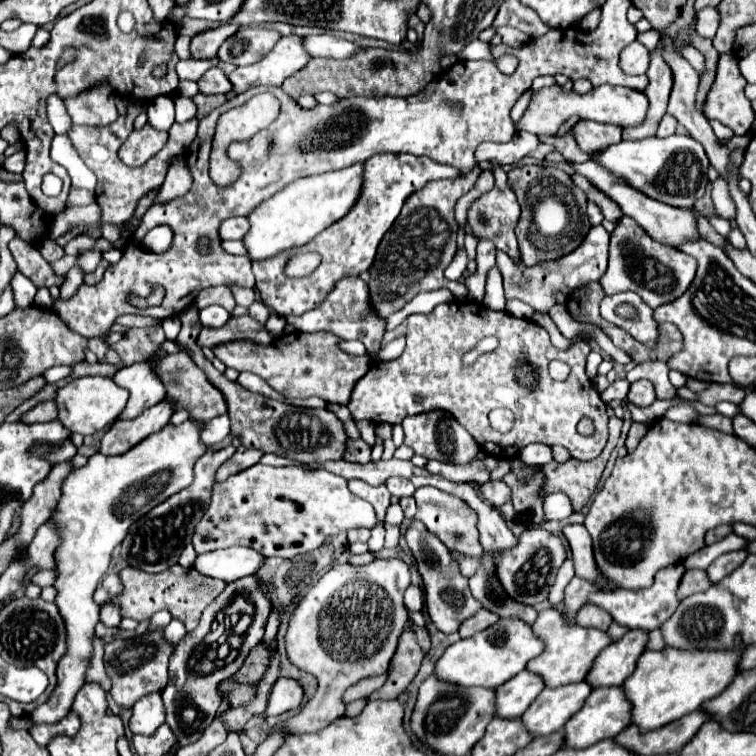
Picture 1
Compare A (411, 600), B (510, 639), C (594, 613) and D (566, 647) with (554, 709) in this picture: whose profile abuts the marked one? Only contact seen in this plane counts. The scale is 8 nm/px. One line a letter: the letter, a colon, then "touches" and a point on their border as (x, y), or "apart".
A: apart
B: apart
C: apart
D: touches (564, 684)

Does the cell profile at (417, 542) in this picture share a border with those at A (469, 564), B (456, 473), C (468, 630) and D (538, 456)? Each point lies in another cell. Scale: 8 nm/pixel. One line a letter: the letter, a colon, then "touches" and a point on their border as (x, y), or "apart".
A: touches (457, 565)
B: apart
C: touches (468, 618)
D: apart

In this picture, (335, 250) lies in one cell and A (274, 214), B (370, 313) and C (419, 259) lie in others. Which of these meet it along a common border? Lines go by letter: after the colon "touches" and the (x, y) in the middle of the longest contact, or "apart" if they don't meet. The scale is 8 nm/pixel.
A: touches (324, 228)
B: touches (325, 299)
C: touches (400, 212)

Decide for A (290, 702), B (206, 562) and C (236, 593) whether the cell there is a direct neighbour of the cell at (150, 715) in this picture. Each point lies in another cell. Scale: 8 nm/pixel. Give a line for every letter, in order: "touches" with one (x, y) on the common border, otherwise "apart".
A: apart
B: apart
C: touches (163, 706)

